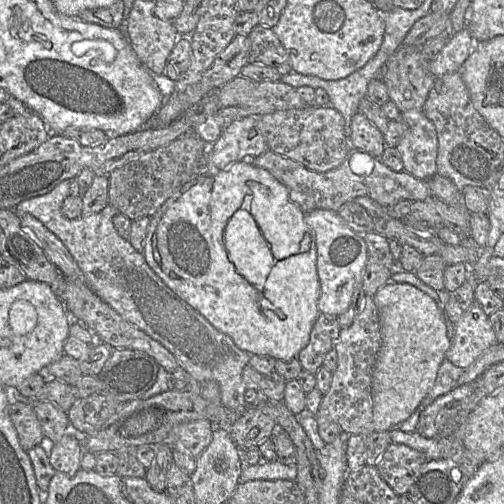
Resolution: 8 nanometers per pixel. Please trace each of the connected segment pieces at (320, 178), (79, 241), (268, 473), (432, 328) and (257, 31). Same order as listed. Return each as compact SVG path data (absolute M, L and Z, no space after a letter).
M267 149L263 154L250 161L257 167L267 170L288 190L289 198L304 213L315 209L337 212L339 208L356 197L368 197L382 207L390 207L400 200L428 201L432 197L427 180L418 179L406 171L396 172L385 166L379 159L373 158L373 170L369 174L355 174L350 169L351 149L340 166L320 173L307 169L297 161L279 155Z
M64 180L50 192L20 202L15 212L28 213L38 219L68 249L83 272L84 281L105 303L162 344L196 383L215 381L219 385L221 403L233 412L243 413L248 406L244 401L246 388L242 372L251 355L239 349L228 335L215 329L156 275L143 253L117 233L110 208L75 219L65 217L61 208L69 196L70 183L71 180Z
M240 451L241 474L239 483L253 480L290 480L296 481L297 467L295 465L285 465L280 461L261 462L257 465L248 465Z
M390 280L373 297L381 331L381 347L372 370L373 425L374 431L390 431L410 417L431 390L451 345L443 314L437 303L417 287Z
M257 25L248 38L249 62L275 68L281 75L293 71L289 55L272 28Z

